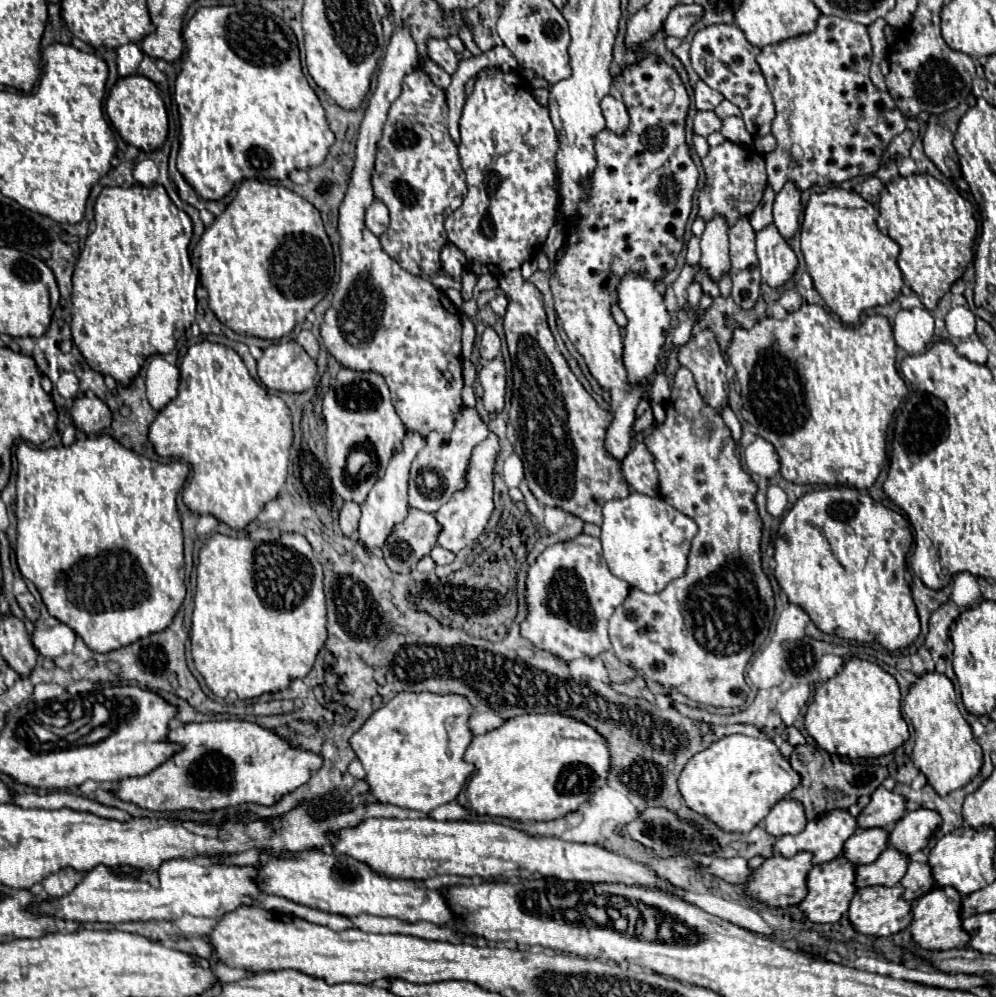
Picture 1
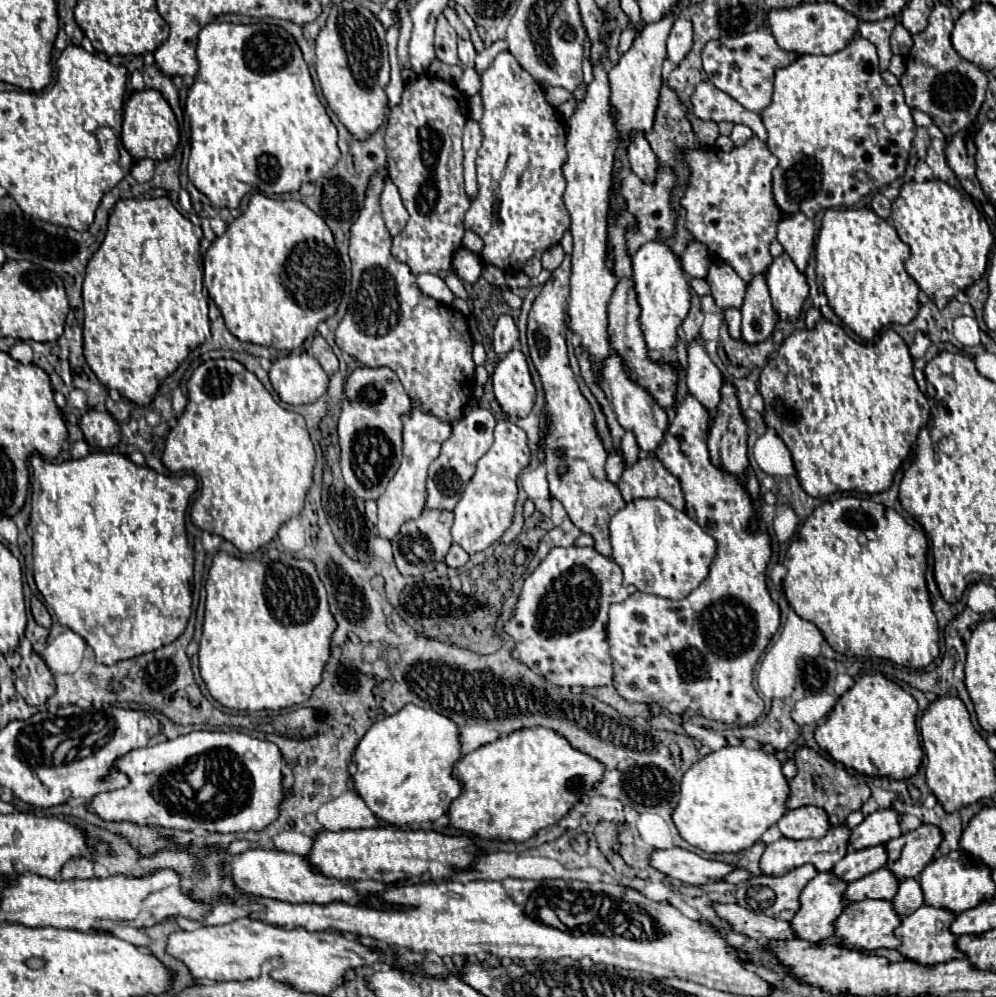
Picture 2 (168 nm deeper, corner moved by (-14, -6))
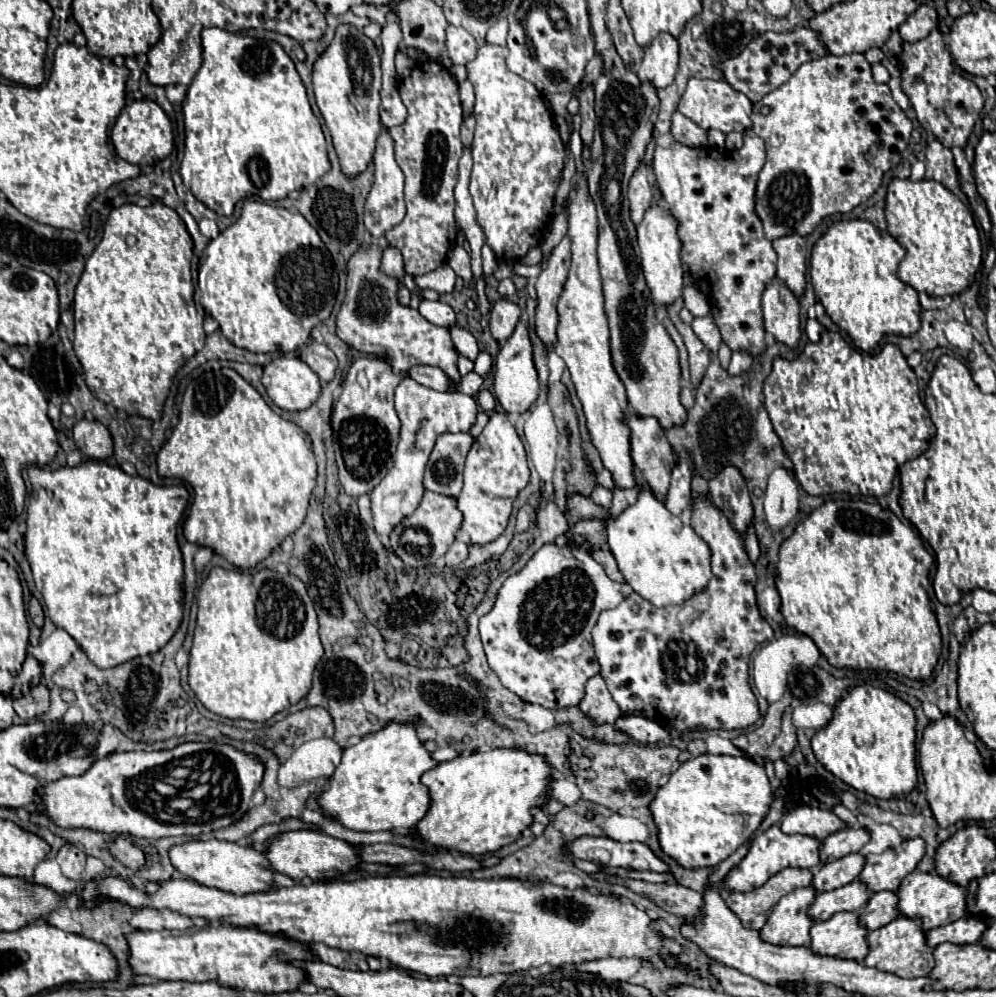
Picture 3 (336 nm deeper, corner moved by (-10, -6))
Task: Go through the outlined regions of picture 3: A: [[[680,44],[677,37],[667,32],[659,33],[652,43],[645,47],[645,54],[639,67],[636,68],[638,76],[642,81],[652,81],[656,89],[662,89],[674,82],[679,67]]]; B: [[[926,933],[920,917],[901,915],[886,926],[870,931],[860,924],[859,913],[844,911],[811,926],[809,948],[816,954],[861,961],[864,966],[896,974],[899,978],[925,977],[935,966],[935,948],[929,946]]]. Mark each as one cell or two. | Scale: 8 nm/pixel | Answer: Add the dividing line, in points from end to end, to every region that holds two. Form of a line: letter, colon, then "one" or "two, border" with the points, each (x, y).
A: one
B: two, border (870, 931), (866, 939), (868, 944), (867, 953), (860, 960)

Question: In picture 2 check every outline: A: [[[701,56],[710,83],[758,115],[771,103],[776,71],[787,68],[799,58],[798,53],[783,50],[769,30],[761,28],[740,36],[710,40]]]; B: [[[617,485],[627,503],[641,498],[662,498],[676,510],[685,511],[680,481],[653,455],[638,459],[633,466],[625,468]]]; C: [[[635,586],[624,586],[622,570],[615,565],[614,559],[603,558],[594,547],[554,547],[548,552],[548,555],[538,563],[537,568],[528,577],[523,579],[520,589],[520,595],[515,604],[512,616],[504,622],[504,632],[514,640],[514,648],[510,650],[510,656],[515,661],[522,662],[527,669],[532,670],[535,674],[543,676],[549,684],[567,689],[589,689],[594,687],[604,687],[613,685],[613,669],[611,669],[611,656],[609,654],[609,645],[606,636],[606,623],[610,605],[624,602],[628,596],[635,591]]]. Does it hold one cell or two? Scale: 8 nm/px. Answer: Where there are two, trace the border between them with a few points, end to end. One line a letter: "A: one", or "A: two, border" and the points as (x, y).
A: one
B: one
C: one

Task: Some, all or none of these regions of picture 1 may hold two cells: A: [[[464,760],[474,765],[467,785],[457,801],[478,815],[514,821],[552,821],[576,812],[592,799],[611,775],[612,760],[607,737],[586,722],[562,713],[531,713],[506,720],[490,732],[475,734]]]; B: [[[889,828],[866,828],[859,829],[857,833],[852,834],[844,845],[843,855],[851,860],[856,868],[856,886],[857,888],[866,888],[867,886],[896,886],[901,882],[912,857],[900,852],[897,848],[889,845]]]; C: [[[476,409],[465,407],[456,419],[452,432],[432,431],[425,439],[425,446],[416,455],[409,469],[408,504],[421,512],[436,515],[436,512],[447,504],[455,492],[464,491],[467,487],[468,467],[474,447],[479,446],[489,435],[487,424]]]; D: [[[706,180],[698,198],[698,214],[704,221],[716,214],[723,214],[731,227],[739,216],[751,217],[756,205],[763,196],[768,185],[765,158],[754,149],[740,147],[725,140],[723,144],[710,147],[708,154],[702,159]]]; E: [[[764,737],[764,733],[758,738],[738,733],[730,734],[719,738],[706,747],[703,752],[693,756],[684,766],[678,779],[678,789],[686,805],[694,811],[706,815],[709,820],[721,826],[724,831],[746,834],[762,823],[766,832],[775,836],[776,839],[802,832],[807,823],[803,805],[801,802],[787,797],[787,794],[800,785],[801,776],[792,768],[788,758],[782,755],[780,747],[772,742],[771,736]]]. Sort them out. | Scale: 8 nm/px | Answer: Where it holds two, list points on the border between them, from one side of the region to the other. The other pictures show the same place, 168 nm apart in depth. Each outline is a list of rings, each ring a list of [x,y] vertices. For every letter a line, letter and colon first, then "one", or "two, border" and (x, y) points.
A: one
B: two, border (889, 845), (875, 860), (870, 863), (857, 865)
C: one
D: one
E: two, border (786, 797), (780, 799), (771, 808), (762, 822)

